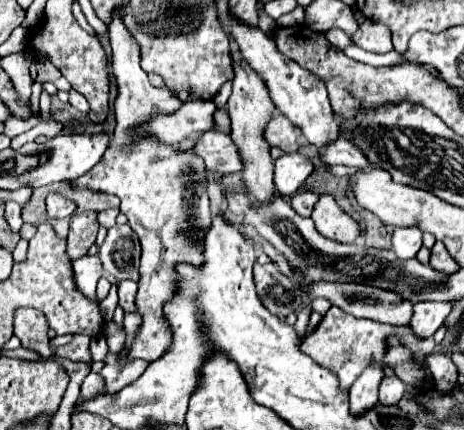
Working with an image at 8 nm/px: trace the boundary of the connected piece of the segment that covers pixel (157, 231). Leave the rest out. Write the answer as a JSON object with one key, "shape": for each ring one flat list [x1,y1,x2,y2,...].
{"shape":[[116,17,110,25,112,43,112,71,118,81,116,97,116,129,110,137,110,147,104,159,86,175,76,179,78,187,94,191,114,193,120,197,120,211,128,217,128,225,136,231,142,245,140,259,140,281,136,295,136,309,142,317,142,325,128,345,126,355,118,361,124,367,128,361,144,359,148,363,160,359,172,343,172,329,162,313,162,305,176,295,178,263,200,265,204,255,200,251,200,239,190,239,190,229,208,231,212,225,210,201,206,193,206,167,202,159,194,159,190,151,164,145,146,131,136,131,138,125,146,123,156,113,174,113,182,107,170,91,162,91,150,85,146,73,140,67,140,51,134,37,128,33,124,23]]}

